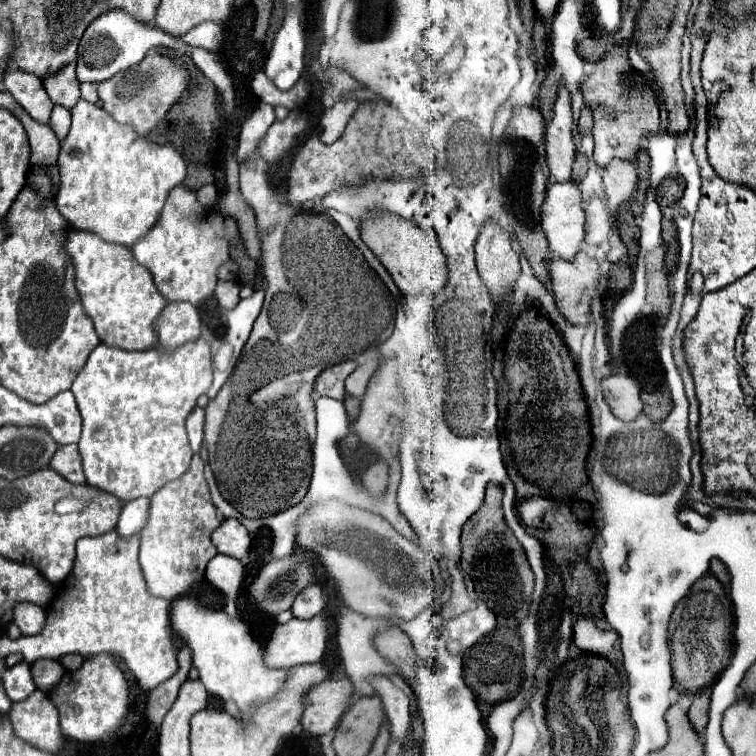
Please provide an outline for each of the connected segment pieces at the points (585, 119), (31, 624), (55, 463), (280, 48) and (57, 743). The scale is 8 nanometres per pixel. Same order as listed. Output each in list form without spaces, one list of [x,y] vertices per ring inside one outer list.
[[[583,107],[581,117],[579,117],[579,123],[577,123],[577,131],[579,131],[579,133],[581,133],[581,137],[583,137],[583,135],[587,135],[587,133],[591,131],[591,127],[593,127],[593,117],[591,117],[589,109],[587,109],[587,107]]]
[[[21,601],[13,607],[13,623],[21,629],[23,635],[37,635],[43,629],[45,619],[45,609],[35,603]]]
[[[65,445],[65,447],[57,449],[53,459],[51,459],[51,463],[49,463],[49,467],[53,471],[57,471],[69,483],[75,483],[75,485],[83,485],[85,483],[81,457],[77,455],[77,447],[75,445]]]
[[[289,11],[281,29],[275,35],[273,47],[267,57],[267,77],[281,91],[289,91],[301,77],[305,65],[305,39],[301,27],[301,11]]]
[[[35,691],[29,699],[15,701],[7,713],[19,739],[45,753],[59,753],[65,747],[57,709],[43,691]]]

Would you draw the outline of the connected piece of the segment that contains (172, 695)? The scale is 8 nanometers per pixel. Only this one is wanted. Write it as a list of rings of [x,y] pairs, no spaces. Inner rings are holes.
[[[183,647],[177,655],[179,661],[179,671],[165,683],[161,683],[159,687],[155,687],[153,691],[147,693],[147,703],[145,703],[145,719],[151,723],[153,729],[157,729],[165,717],[165,713],[169,711],[169,707],[173,705],[173,701],[177,699],[179,687],[185,683],[187,673],[191,669],[191,655],[189,651]]]

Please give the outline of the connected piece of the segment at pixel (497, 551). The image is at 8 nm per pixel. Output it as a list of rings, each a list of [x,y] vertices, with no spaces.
[[[489,483],[485,491],[483,507],[471,515],[461,533],[461,567],[475,583],[479,599],[495,613],[509,619],[523,619],[529,611],[533,593],[533,571],[525,557],[525,551],[513,531],[509,531],[501,511],[501,485]]]

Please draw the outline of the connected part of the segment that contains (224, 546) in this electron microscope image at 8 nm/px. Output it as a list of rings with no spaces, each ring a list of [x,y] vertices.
[[[223,519],[223,523],[211,533],[211,541],[219,553],[243,559],[249,553],[251,537],[237,519]]]

